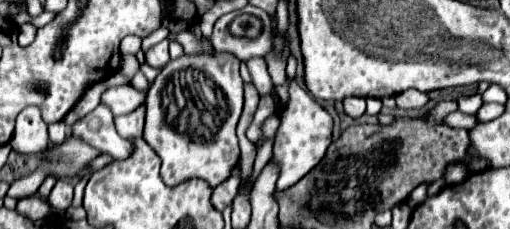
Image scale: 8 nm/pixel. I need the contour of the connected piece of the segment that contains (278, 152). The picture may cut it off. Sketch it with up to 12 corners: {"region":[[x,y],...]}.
{"region":[[282,38],[266,56],[276,86],[288,84],[272,160],[286,190],[324,158],[332,116],[286,76]]}

